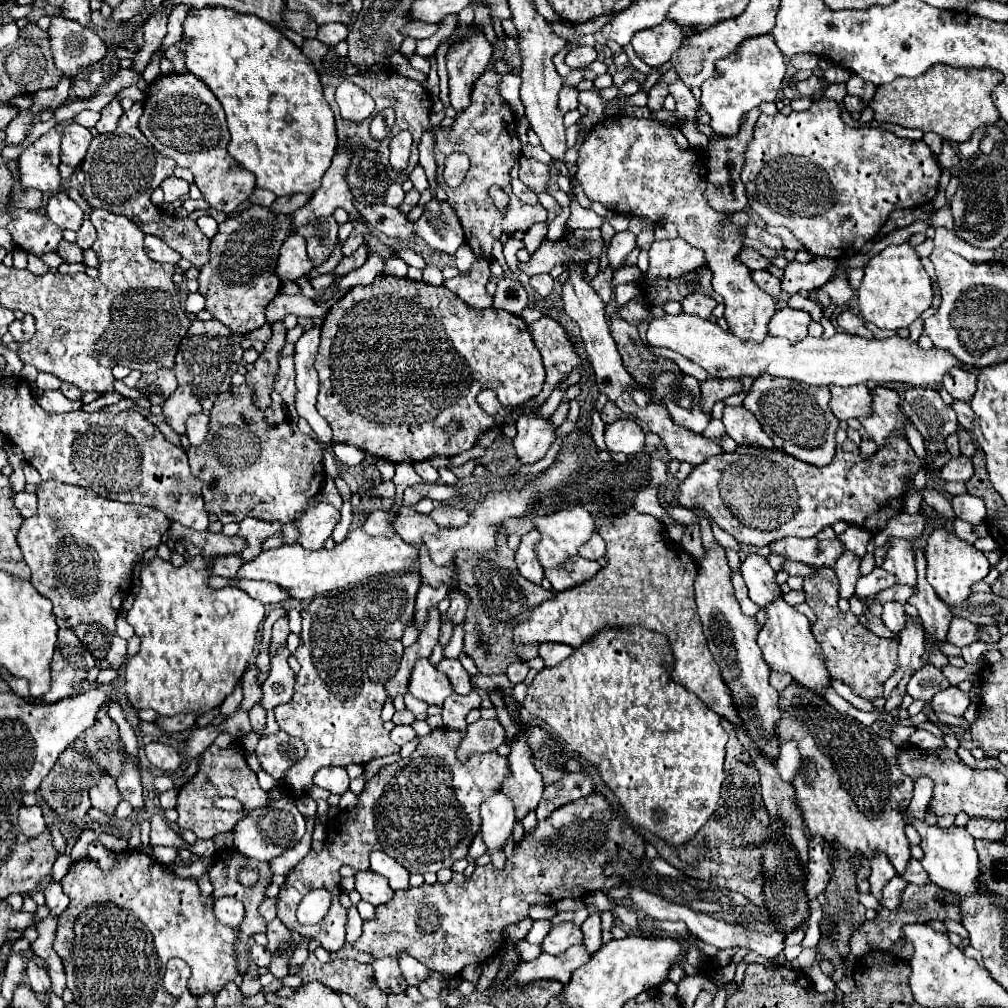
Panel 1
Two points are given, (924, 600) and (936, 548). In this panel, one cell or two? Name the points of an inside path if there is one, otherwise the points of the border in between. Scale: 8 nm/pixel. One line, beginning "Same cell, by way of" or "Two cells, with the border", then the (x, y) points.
Two cells, with the border (924, 550), (927, 562), (927, 581), (935, 590), (937, 597), (951, 608)

